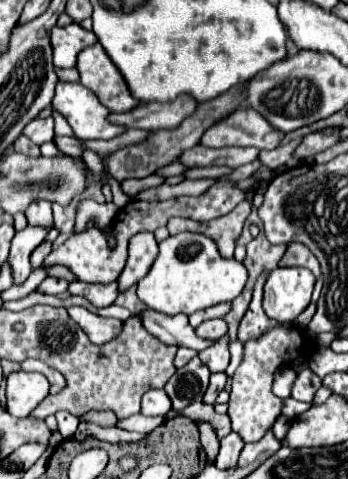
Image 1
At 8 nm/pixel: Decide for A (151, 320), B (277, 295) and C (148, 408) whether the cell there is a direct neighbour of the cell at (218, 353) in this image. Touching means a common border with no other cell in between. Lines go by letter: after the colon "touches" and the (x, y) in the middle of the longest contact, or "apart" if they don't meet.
A: touches (207, 347)
B: apart
C: apart

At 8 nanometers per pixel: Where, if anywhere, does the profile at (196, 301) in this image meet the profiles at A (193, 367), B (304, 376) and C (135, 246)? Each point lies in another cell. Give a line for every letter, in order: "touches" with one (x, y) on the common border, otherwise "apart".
A: apart
B: apart
C: touches (150, 266)

